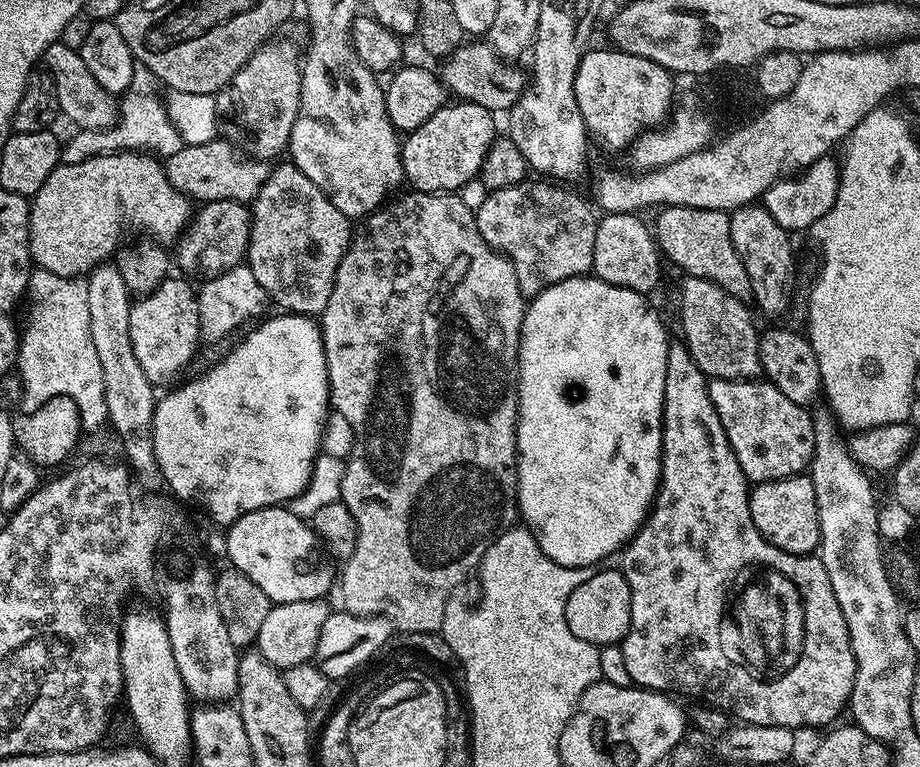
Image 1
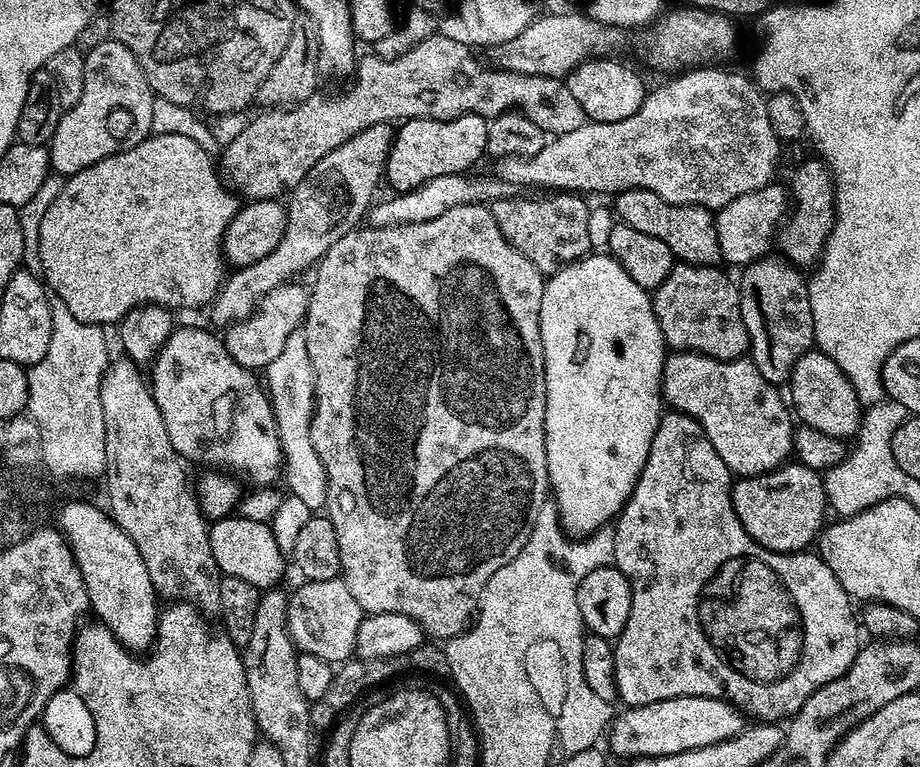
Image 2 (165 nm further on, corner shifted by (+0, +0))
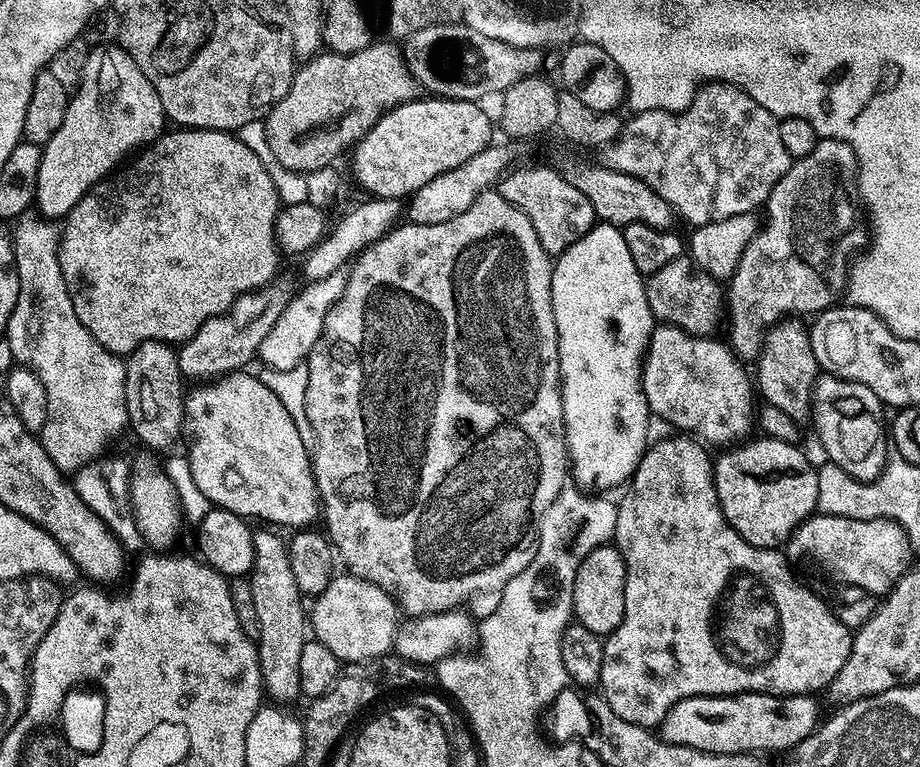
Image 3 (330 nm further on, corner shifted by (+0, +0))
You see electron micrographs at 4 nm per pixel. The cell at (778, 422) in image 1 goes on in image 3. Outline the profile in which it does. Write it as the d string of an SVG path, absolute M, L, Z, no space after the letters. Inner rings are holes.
M665 323L653 327L652 337L648 339L648 347L642 359L640 386L644 391L649 413L653 417L661 416L666 423L676 427L673 429L691 434L709 445L728 446L733 442L743 441L749 435L747 432L754 428L754 384L750 379L749 369L748 372L744 369L747 367L737 360L725 343L719 344L714 339L708 336L694 336Z

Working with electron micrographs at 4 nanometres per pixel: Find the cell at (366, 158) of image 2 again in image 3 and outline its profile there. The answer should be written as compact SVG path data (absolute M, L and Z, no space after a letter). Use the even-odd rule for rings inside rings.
M270 286L248 293L237 299L222 315L202 322L202 326L198 326L198 330L191 338L179 345L178 359L181 377L189 381L192 379L202 380L198 382L212 382L217 378L247 369L248 363L257 359L262 346L262 338L270 334L274 322L278 322L290 298L289 293L286 294L276 287Z

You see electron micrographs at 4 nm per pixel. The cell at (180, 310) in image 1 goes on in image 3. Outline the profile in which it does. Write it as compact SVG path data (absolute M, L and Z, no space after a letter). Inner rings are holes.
M241 370L217 379L200 390L189 391L184 401L187 435L192 435L186 459L198 490L206 494L209 505L230 510L236 516L265 520L265 525L287 530L308 530L322 516L320 491L312 473L309 445L302 442L296 417L286 414L286 406L278 402L278 394L267 388L259 375Z

